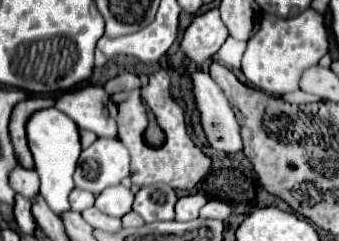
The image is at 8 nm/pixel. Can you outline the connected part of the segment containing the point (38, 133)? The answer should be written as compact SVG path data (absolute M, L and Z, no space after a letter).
M55 107L35 111L29 121L27 121L27 141L29 149L35 159L35 171L41 179L41 195L45 197L47 205L53 209L53 213L61 215L63 211L69 209L69 193L75 187L73 185L73 171L77 165L77 157L81 153L81 143L79 143L79 131L77 125L61 111Z

